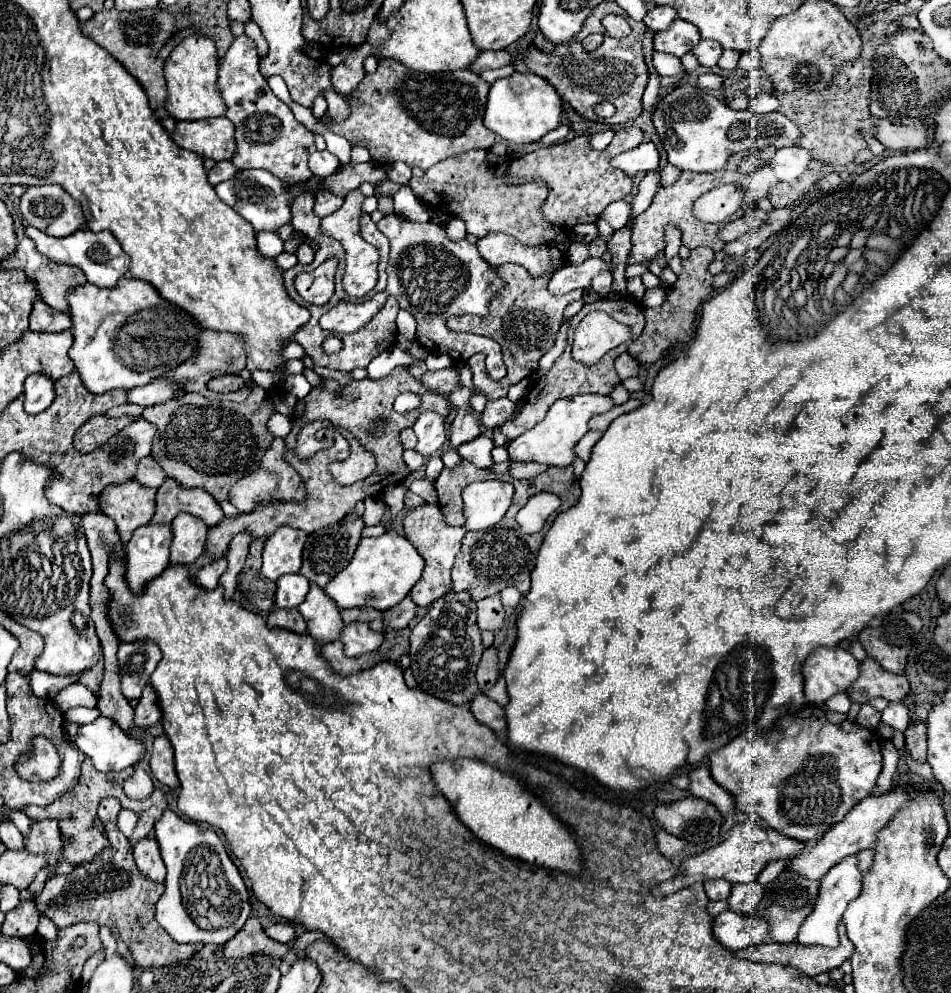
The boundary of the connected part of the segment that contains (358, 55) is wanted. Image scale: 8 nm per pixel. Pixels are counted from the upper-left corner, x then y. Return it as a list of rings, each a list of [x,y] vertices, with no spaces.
[[[363,43],[359,47],[355,47],[341,65],[333,67],[333,71],[331,71],[333,81],[331,83],[333,83],[335,93],[347,95],[357,87],[366,74],[363,63],[365,57],[369,57],[369,55],[371,55],[371,49],[367,47],[367,43]]]

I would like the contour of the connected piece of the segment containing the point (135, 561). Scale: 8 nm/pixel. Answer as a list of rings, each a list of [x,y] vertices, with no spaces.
[[[145,525],[139,527],[131,541],[125,545],[127,551],[127,585],[131,593],[143,593],[143,585],[159,577],[169,565],[171,525]]]

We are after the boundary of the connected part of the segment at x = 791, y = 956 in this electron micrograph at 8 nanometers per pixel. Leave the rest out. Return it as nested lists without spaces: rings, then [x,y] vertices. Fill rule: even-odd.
[[[839,925],[839,947],[827,949],[827,947],[811,947],[811,945],[799,945],[799,943],[761,943],[743,951],[735,951],[737,957],[745,957],[751,961],[761,963],[779,963],[799,969],[801,973],[815,977],[819,973],[827,973],[835,967],[841,967],[843,961],[847,961],[853,955],[853,943],[847,937],[845,925]]]

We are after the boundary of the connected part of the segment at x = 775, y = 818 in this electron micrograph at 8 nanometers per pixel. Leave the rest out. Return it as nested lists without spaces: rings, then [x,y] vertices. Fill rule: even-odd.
[[[809,705],[799,713],[781,717],[777,727],[759,739],[749,735],[735,737],[723,749],[709,755],[709,771],[713,779],[733,795],[741,811],[759,815],[769,827],[791,839],[815,841],[823,831],[839,823],[861,799],[871,795],[877,775],[881,773],[881,743],[873,731],[851,721],[833,725],[821,707]]]

